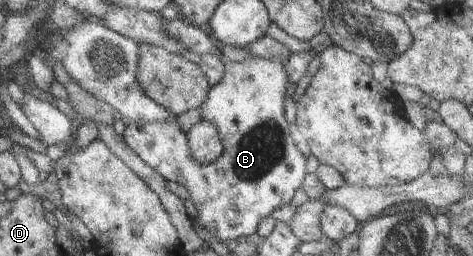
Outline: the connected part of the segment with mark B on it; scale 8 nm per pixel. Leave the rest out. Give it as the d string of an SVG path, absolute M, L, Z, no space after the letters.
M254 57L237 63L225 61L222 81L211 86L211 93L201 107L201 117L215 124L223 139L223 154L211 164L198 163L191 156L189 137L180 129L177 119L165 122L130 122L122 135L132 151L155 169L168 182L176 182L189 189L192 203L198 211L198 219L205 229L217 239L247 238L259 231L263 219L271 216L278 207L292 203L296 191L301 189L306 177L306 156L300 153L288 129L284 97L288 75L283 62Z

